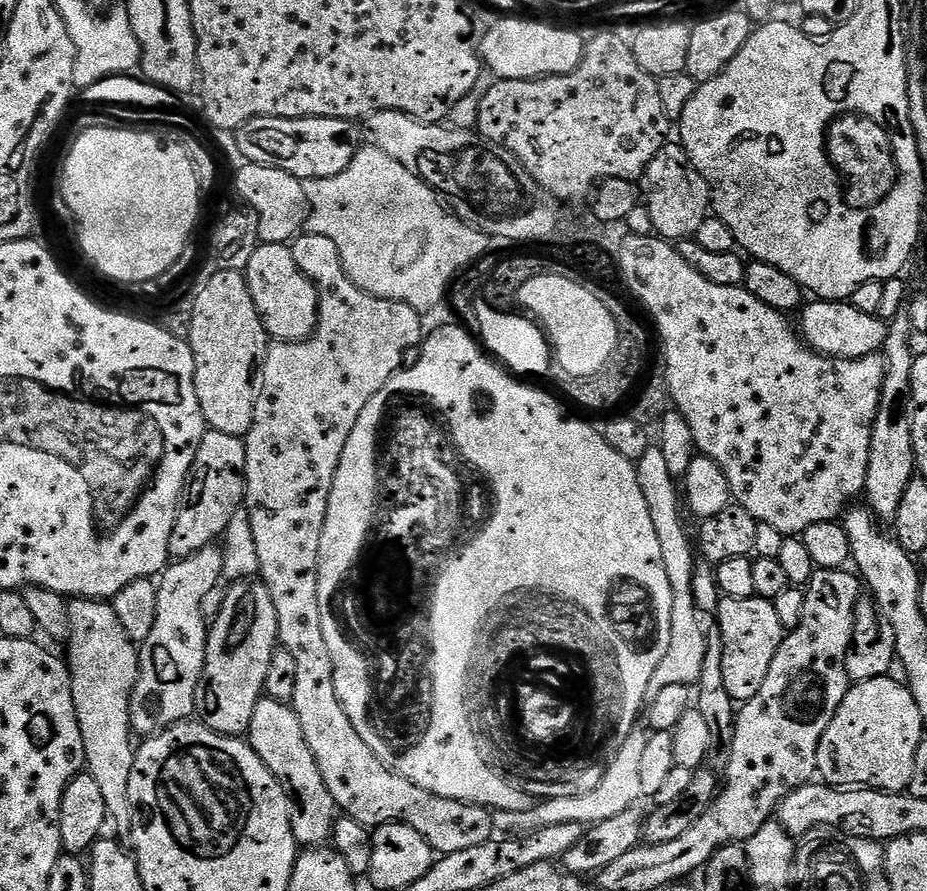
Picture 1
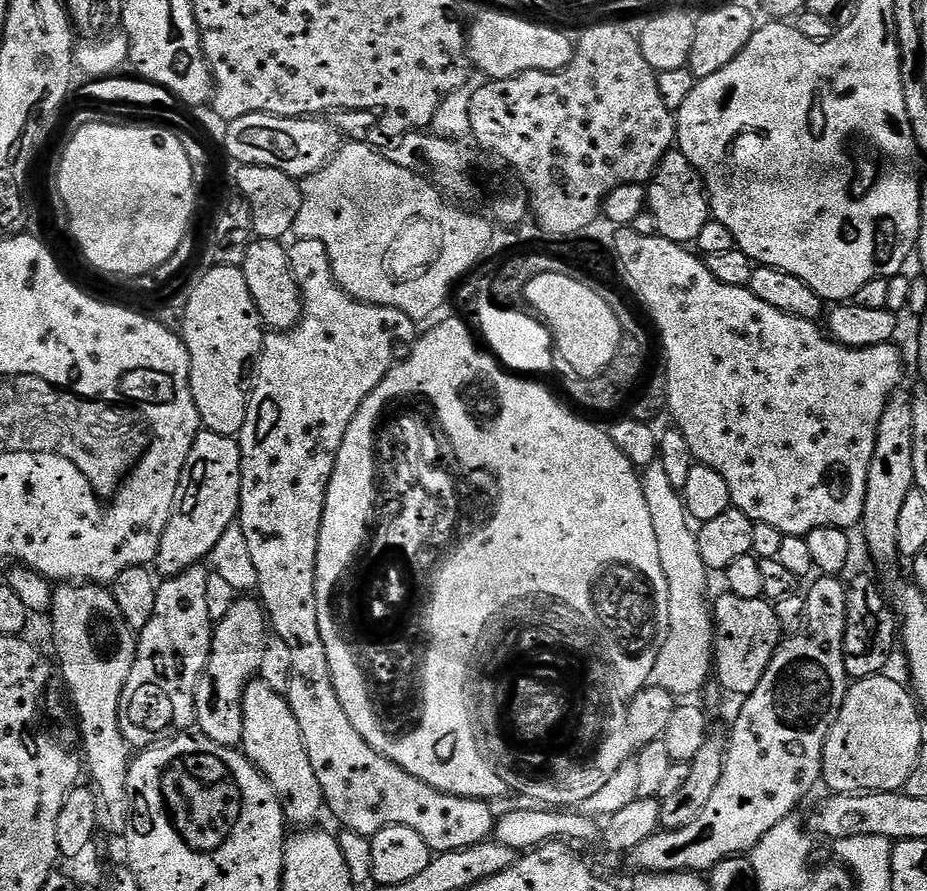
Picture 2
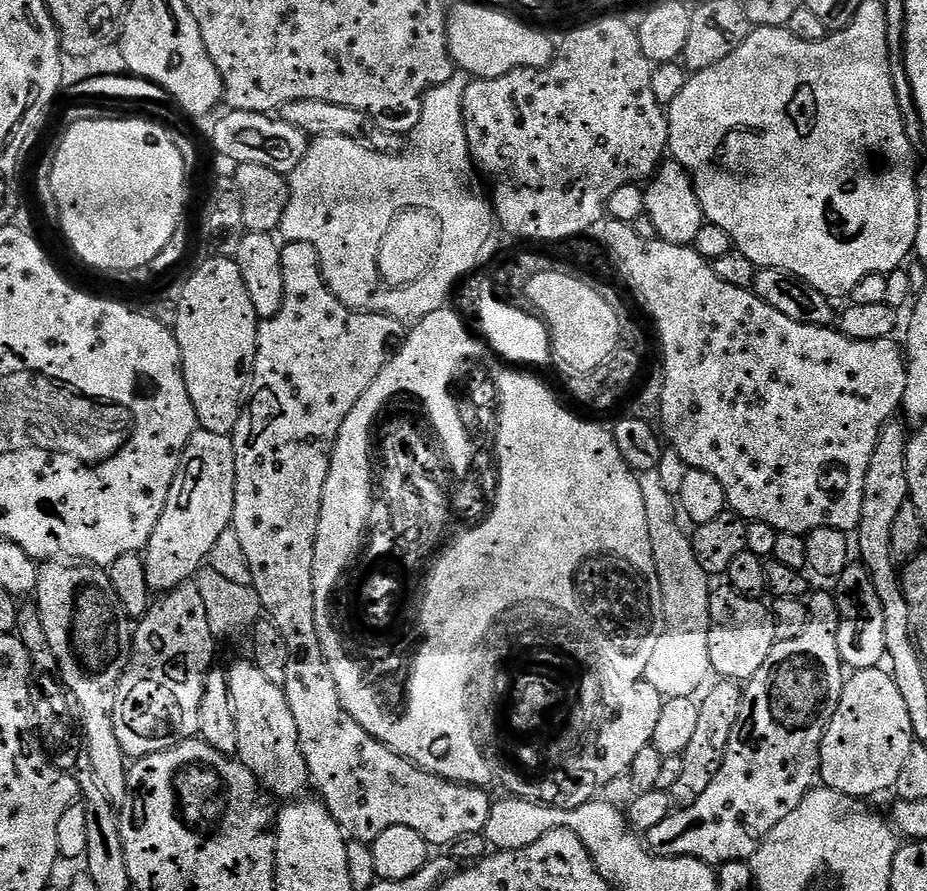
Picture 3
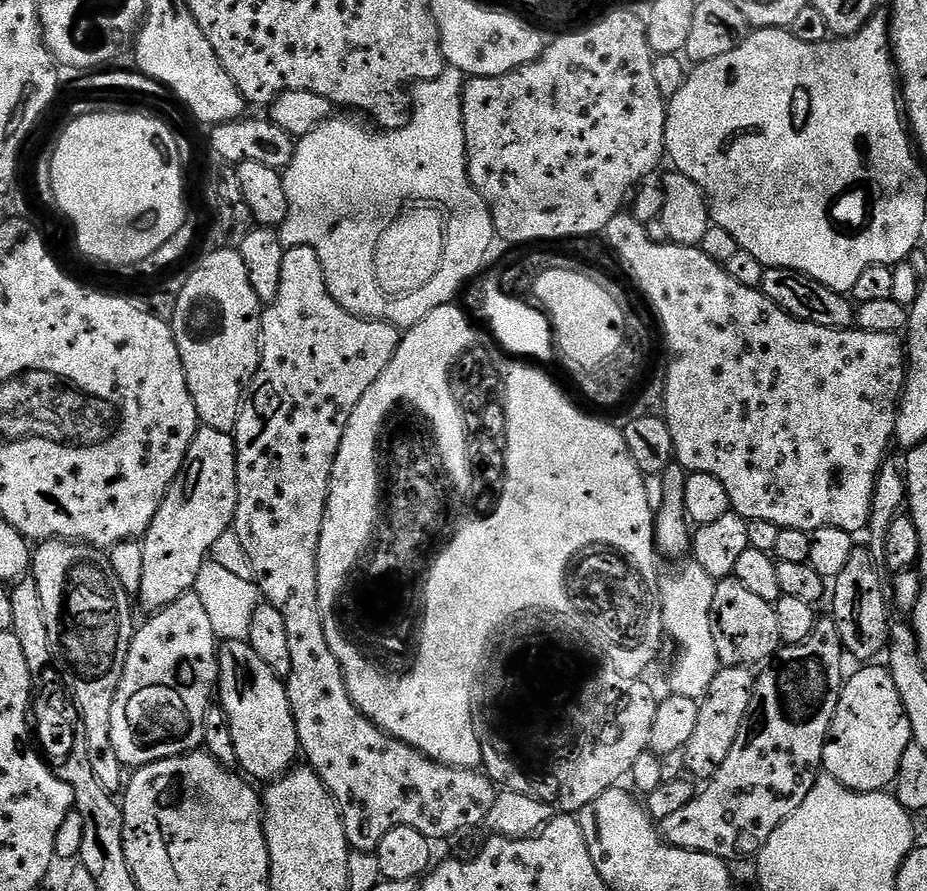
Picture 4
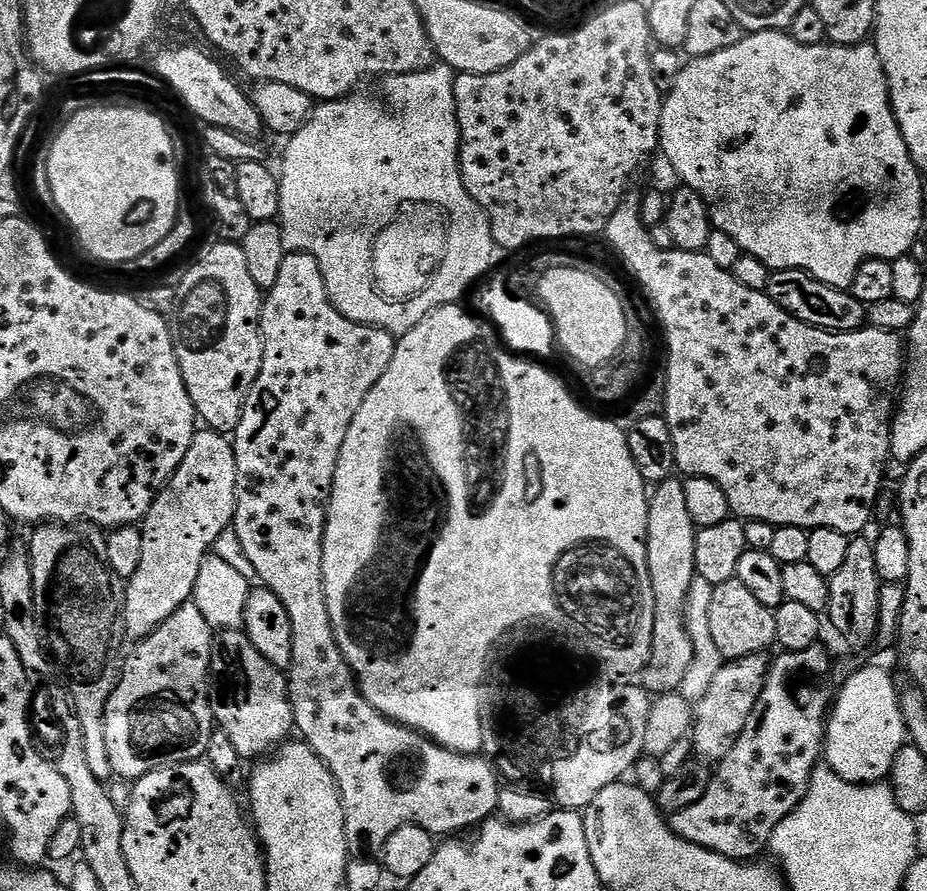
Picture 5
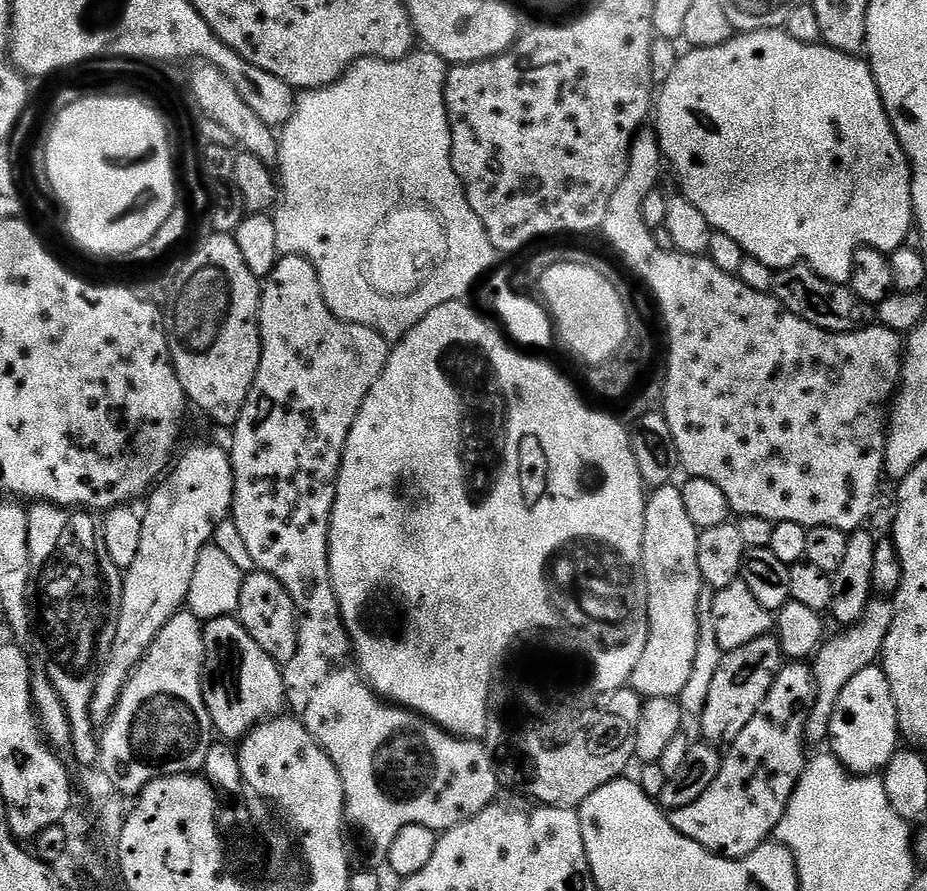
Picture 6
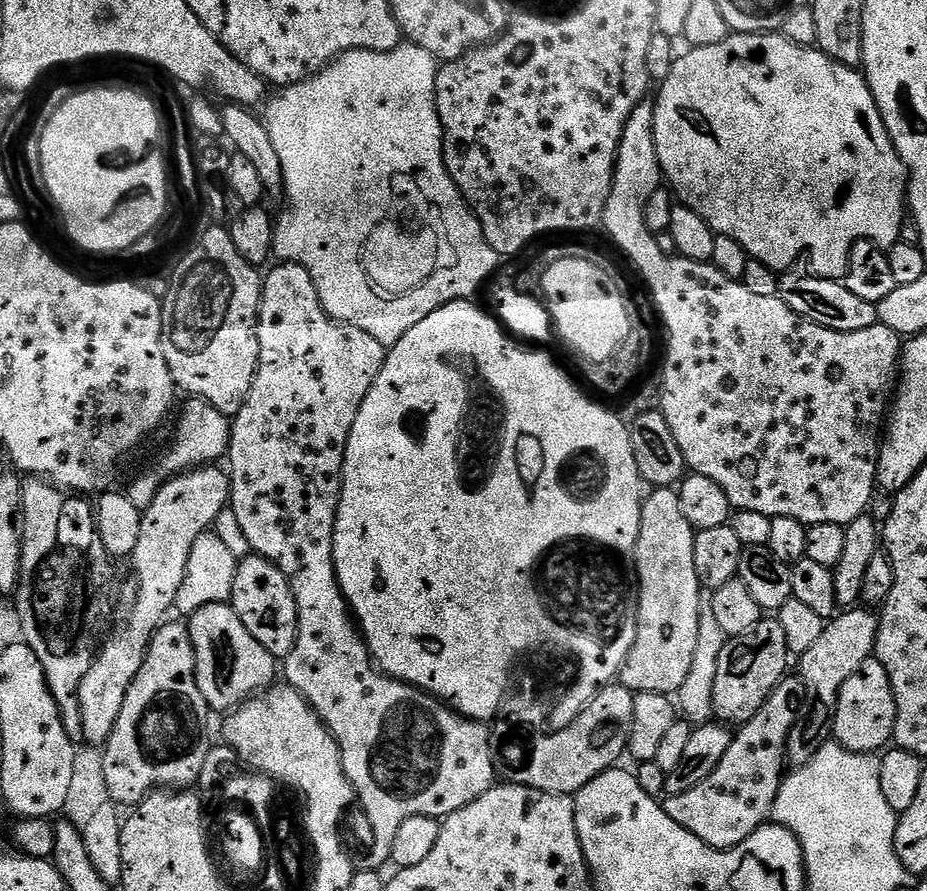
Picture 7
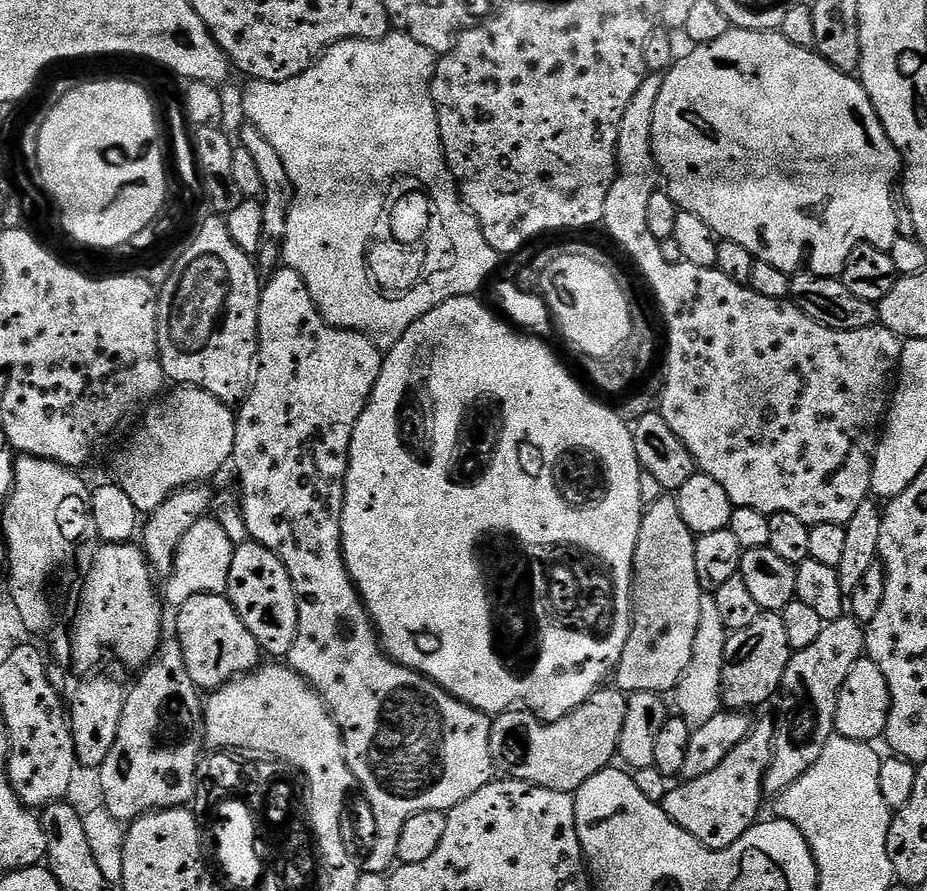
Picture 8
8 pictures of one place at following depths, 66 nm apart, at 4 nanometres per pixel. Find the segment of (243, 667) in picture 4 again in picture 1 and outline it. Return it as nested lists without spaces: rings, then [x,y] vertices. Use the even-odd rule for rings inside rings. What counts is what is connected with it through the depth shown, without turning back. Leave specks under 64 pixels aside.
[[[260,699],[254,706],[254,718],[250,718],[246,739],[258,758],[266,762],[270,774],[280,780],[291,797],[290,822],[297,845],[305,849],[327,845],[338,819],[338,809],[334,798],[326,790],[326,782],[322,782],[314,754],[310,754],[310,745],[306,742],[306,734],[302,734],[302,722],[298,722],[296,711],[277,700]]]

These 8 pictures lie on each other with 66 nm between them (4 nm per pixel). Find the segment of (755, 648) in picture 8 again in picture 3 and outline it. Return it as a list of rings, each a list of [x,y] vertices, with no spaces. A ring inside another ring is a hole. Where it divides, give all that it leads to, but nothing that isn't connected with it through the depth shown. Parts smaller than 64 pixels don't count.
[[[721,679],[716,683],[720,684],[713,683],[703,693],[704,700],[699,701],[698,727],[690,741],[690,746],[686,746],[682,756],[682,775],[679,776],[678,782],[674,782],[671,790],[675,803],[680,806],[693,804],[698,798],[702,798],[710,782],[714,782],[714,774],[722,770],[726,746],[730,746],[730,734],[734,734],[734,726],[742,710],[744,688],[734,680]]]

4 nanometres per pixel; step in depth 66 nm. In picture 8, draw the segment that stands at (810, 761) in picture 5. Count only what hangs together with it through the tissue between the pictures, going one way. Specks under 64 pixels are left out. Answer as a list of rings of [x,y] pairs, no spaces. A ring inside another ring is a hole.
[[[757,719],[745,740],[738,742],[738,746],[734,746],[734,750],[730,750],[730,754],[722,758],[722,763],[710,770],[710,774],[702,774],[702,778],[684,780],[677,788],[676,785],[669,787],[662,805],[665,814],[678,826],[682,826],[682,830],[686,830],[686,834],[690,834],[702,846],[713,848],[716,852],[734,846],[734,842],[738,842],[738,838],[742,838],[742,834],[746,834],[746,830],[761,819],[760,803],[766,800],[764,779],[772,761],[772,747],[776,741],[777,727],[775,719]]]

